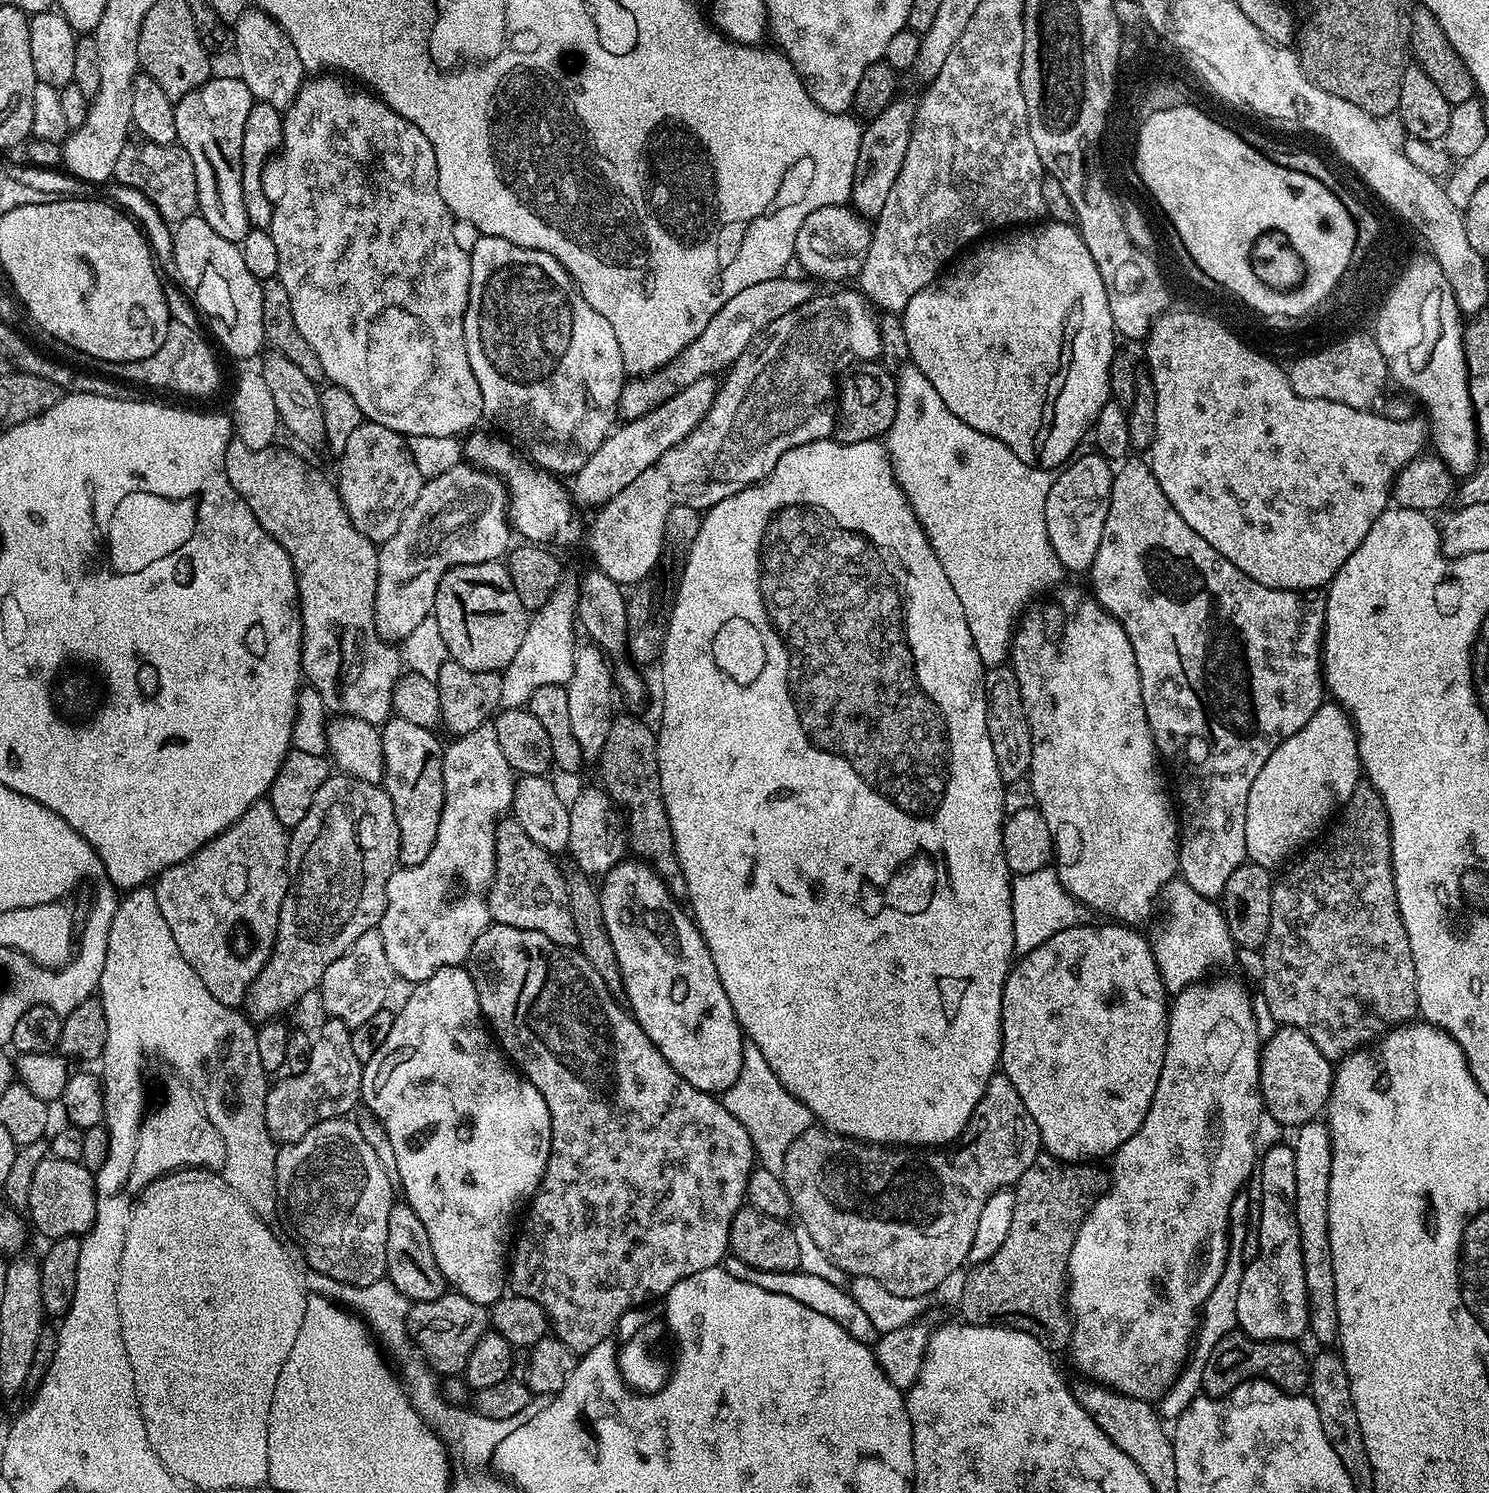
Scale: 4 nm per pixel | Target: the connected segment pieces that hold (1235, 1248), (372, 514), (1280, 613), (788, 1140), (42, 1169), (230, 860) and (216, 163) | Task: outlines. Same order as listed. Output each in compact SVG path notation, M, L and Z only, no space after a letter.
M1241 1189L1235 1195L1231 1203L1230 1218L1228 1219L1228 1258L1227 1264L1224 1267L1221 1278L1218 1280L1218 1285L1214 1286L1211 1291L1210 1298L1204 1303L1204 1308L1201 1312L1200 1327L1197 1329L1196 1338L1193 1341L1193 1346L1190 1350L1188 1363L1185 1364L1183 1371L1179 1373L1174 1383L1168 1388L1168 1391L1162 1395L1158 1402L1158 1411L1163 1419L1175 1420L1188 1409L1189 1405L1201 1393L1202 1386L1202 1371L1205 1370L1205 1364L1209 1360L1210 1354L1213 1352L1214 1346L1218 1344L1222 1337L1227 1333L1235 1331L1238 1326L1237 1308L1239 1287L1242 1284L1242 1274L1245 1273L1246 1244L1250 1242L1250 1212L1254 1210L1254 1198L1247 1193L1247 1189Z
M362 422L358 430L350 434L346 450L339 453L338 460L338 491L350 522L373 544L385 544L394 534L398 534L404 511L418 498L420 487L425 482L418 466L414 466L405 437L381 424Z
M1128 458L1115 469L1112 477L1112 493L1110 494L1110 510L1106 514L1106 526L1102 526L1102 542L1098 546L1098 554L1094 554L1094 562L1090 569L1092 576L1091 595L1105 608L1113 618L1126 630L1126 638L1130 638L1130 646L1134 646L1134 658L1138 662L1138 674L1142 686L1142 702L1146 710L1148 725L1152 727L1152 737L1156 743L1159 759L1172 771L1176 779L1174 796L1178 801L1178 872L1182 879L1198 892L1200 896L1209 898L1223 897L1224 887L1230 874L1238 870L1238 866L1248 860L1246 850L1246 806L1250 795L1250 786L1254 778L1262 771L1262 766L1274 753L1281 742L1290 738L1300 730L1326 700L1324 682L1324 666L1322 663L1322 645L1324 642L1324 605L1325 597L1320 594L1291 592L1285 588L1262 586L1262 582L1254 582L1234 562L1226 562L1206 538L1201 538L1182 522L1182 514L1170 506L1170 498L1162 494L1162 486L1158 486L1158 478L1154 478L1151 467L1140 460Z
M745 1039L742 1046L742 1070L738 1070L738 1078L734 1078L734 1086L730 1086L722 1094L722 1102L726 1110L750 1134L752 1148L756 1151L756 1164L770 1170L770 1174L783 1177L784 1151L792 1145L807 1128L813 1127L812 1112L770 1070L770 1062L762 1058L762 1050L754 1041Z
M49 1155L38 1162L38 1170L34 1170L34 1182L30 1182L30 1202L26 1212L30 1217L31 1227L48 1236L49 1241L61 1240L64 1236L83 1237L96 1217L94 1174L78 1160L66 1162Z
M268 798L254 800L249 808L245 808L243 814L236 817L236 821L229 828L222 830L222 834L218 834L213 840L205 840L200 849L190 854L190 858L170 866L155 877L154 887L158 898L158 910L162 910L162 918L166 918L166 926L170 926L170 934L174 934L174 942L178 942L178 950L182 950L182 958L186 958L186 962L195 970L198 978L202 978L202 986L206 986L206 990L210 990L212 997L218 998L218 1002L222 1002L227 1008L243 1005L244 995L248 993L249 986L254 982L254 978L258 978L265 962L272 957L272 947L278 930L278 914L282 910L282 898L286 898L288 889L289 835L289 829L285 828L274 814L274 807L271 806L270 800Z
M210 78L181 100L175 101L176 139L179 147L190 154L190 162L194 162L199 215L211 226L214 234L222 234L222 238L234 245L239 245L250 231L246 218L246 202L242 202L242 130L246 128L246 114L250 114L253 103L246 82L240 78Z

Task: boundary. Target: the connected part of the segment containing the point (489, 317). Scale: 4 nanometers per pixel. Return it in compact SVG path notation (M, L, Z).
M477 235L475 239L476 241L470 244L470 290L464 315L464 341L466 354L470 358L470 370L474 370L474 378L478 378L478 390L482 390L482 402L487 419L492 419L501 428L501 433L509 432L504 434L511 437L517 445L525 444L529 452L527 455L536 467L560 478L571 477L578 470L582 470L590 454L594 454L594 450L602 446L602 442L614 427L612 419L618 416L620 395L624 393L626 383L626 369L622 358L622 346L618 346L618 338L614 335L614 326L610 326L610 322L606 322L606 318L602 318L602 314L598 314L598 310L594 310L594 306L590 306L590 302L582 298L572 275L550 254L542 250L523 248L497 236Z

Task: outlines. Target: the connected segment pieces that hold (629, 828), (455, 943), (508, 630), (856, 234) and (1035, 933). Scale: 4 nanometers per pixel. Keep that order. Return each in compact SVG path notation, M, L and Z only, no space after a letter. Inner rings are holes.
M617 715L612 719L609 737L602 746L598 759L600 780L608 797L617 809L622 810L626 821L626 844L633 857L645 864L650 864L657 872L673 897L685 895L684 875L674 850L674 836L670 818L662 798L662 782L658 770L658 750L656 749L656 732L644 720L634 720L630 716Z
M491 723L478 726L478 730L470 730L470 734L457 736L451 742L452 745L444 748L444 801L442 818L438 822L438 838L434 838L434 850L426 854L426 862L397 867L390 882L386 882L386 906L378 931L390 966L401 981L422 982L438 970L463 965L474 942L478 942L490 923L488 902L481 893L492 883L496 869L496 825L511 809L516 780L511 766L498 747L498 734ZM456 879L460 879L472 892L452 896Z
M500 560L460 564L443 574L435 592L433 616L441 627L442 638L449 657L465 666L466 670L499 673L518 654L518 646L522 646L522 638L526 638L530 611L522 604L514 585L510 580L507 563Z
M827 204L818 210L810 210L810 214L806 214L806 218L802 218L802 226L798 226L795 263L797 265L800 263L809 272L805 273L817 281L819 281L818 279L855 281L866 262L873 231L873 225L848 204Z
M1051 867L1031 872L1028 876L1016 876L1012 881L1012 917L1014 918L1014 946L1023 954L1042 946L1055 932L1076 927L1085 919L1086 909L1060 885Z

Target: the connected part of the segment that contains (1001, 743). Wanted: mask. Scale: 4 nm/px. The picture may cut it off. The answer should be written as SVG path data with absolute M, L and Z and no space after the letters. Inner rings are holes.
M997 666L984 672L984 695L988 698L986 722L990 734L990 746L994 746L994 758L998 758L998 774L1005 785L1025 779L1032 767L1032 735L1020 697L1018 678L1010 666Z

